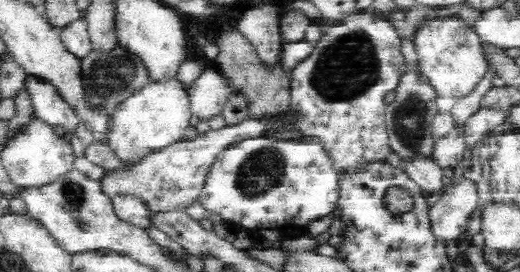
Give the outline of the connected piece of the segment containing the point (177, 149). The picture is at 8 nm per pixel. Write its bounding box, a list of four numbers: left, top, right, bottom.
[101,106,301,212]

